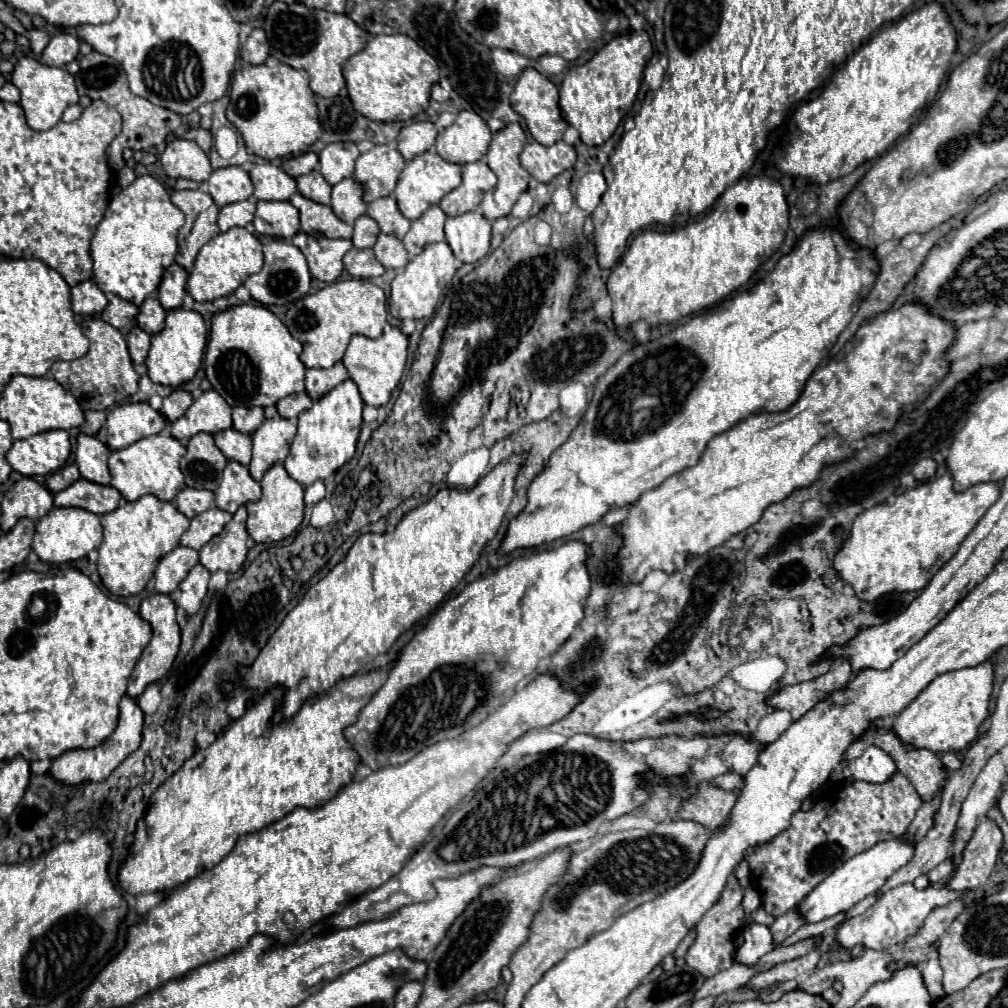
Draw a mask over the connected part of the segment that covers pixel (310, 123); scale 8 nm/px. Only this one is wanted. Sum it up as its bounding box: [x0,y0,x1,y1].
[226,64,322,160]

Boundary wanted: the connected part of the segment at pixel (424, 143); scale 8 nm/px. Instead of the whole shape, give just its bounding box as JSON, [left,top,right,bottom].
[398,122,438,160]

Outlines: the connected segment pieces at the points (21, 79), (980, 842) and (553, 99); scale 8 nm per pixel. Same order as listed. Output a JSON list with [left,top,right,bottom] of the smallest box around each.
[[12,58,78,130],[948,818,1004,890],[510,68,568,146]]

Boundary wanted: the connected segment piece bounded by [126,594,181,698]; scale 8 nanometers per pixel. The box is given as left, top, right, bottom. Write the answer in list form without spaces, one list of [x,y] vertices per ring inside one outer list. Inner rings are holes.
[[[152,594],[148,598],[142,600],[142,606],[140,606],[140,618],[146,620],[150,626],[152,626],[152,640],[150,644],[144,648],[132,676],[130,676],[130,682],[128,682],[128,696],[130,698],[138,698],[148,684],[152,682],[158,682],[162,678],[169,674],[172,664],[178,654],[181,631],[178,622],[176,622],[176,604],[170,600],[170,596],[166,594]]]

